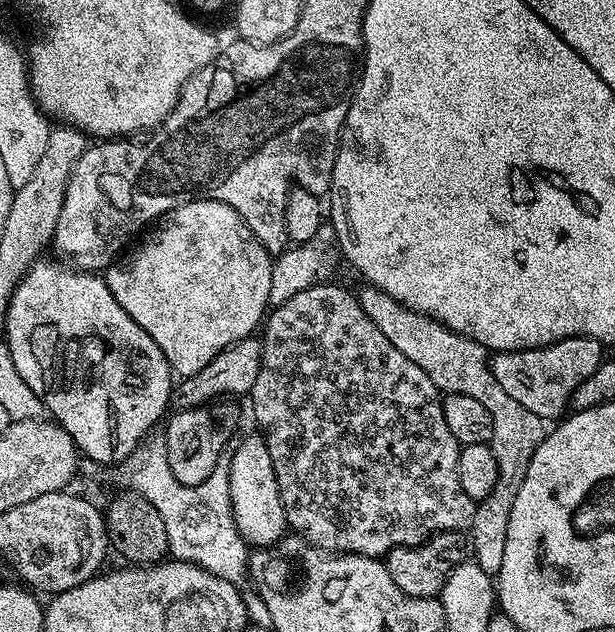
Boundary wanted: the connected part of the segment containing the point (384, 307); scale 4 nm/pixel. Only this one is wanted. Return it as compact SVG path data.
M368 284L362 285L362 287L362 290L356 291L356 295L363 312L367 312L369 319L387 336L387 340L391 340L391 344L395 344L395 348L399 348L399 352L403 352L403 356L407 356L407 360L419 364L419 368L423 368L423 372L427 372L427 376L431 376L431 384L435 384L438 390L445 394L471 396L474 400L479 400L479 404L483 404L483 408L487 408L487 412L491 412L493 427L488 446L491 448L491 452L495 452L497 479L491 492L484 500L477 503L475 520L467 534L471 539L472 561L476 562L479 568L483 568L483 572L487 572L490 576L496 576L503 568L503 551L507 548L507 520L511 520L511 508L515 504L515 496L519 496L523 476L527 476L527 464L531 464L531 456L535 456L535 448L539 448L539 444L547 433L546 419L535 416L535 412L523 408L523 404L519 404L519 400L511 400L511 396L507 396L507 392L503 392L503 388L499 388L495 376L489 370L490 351L486 350L484 346L467 336L456 334L451 328L447 328L441 322L436 322L433 318L428 318L426 314L417 314L414 310L408 310L407 307L396 302L391 296L387 296L387 292L383 292L379 288Z

